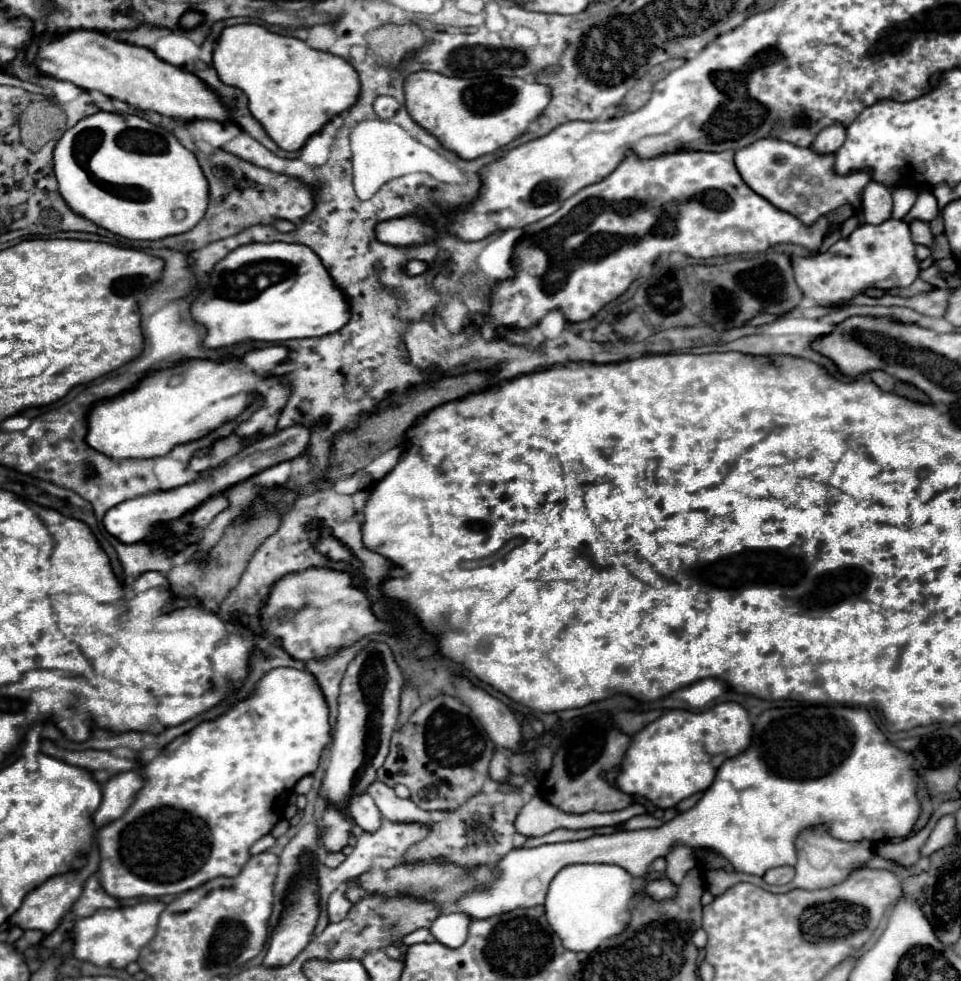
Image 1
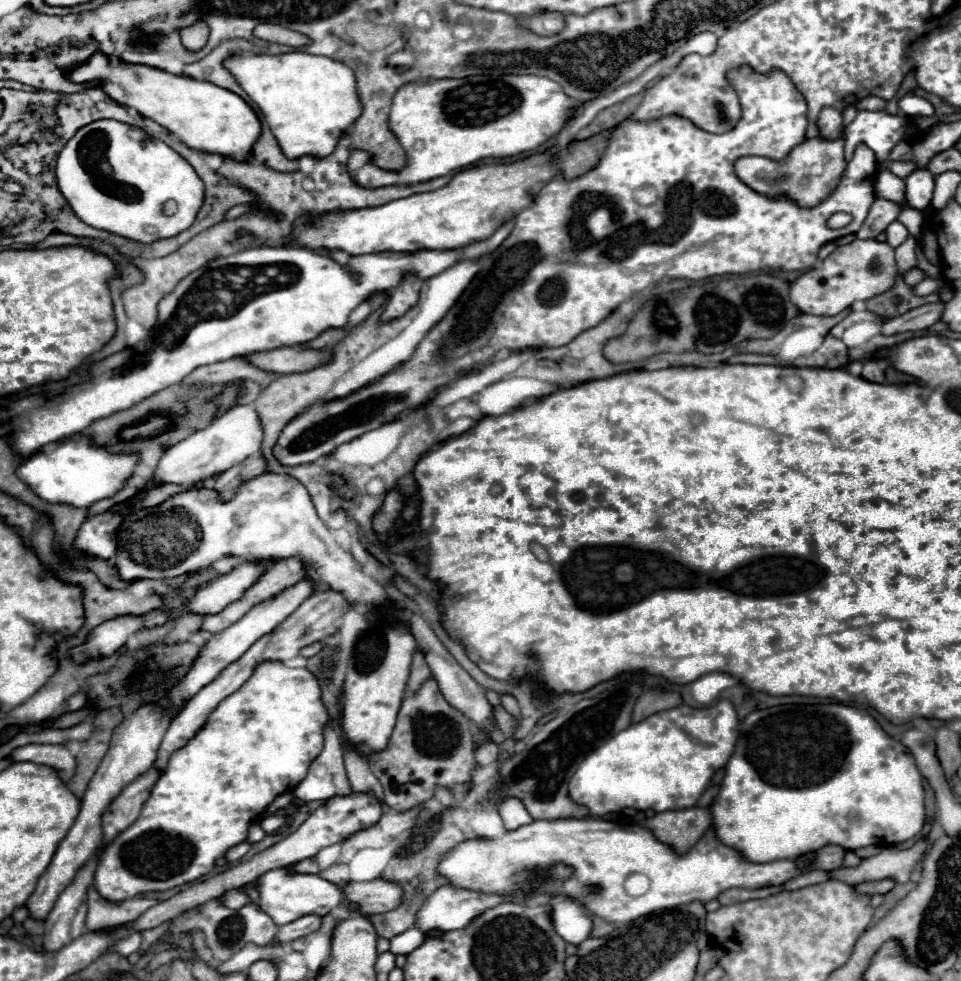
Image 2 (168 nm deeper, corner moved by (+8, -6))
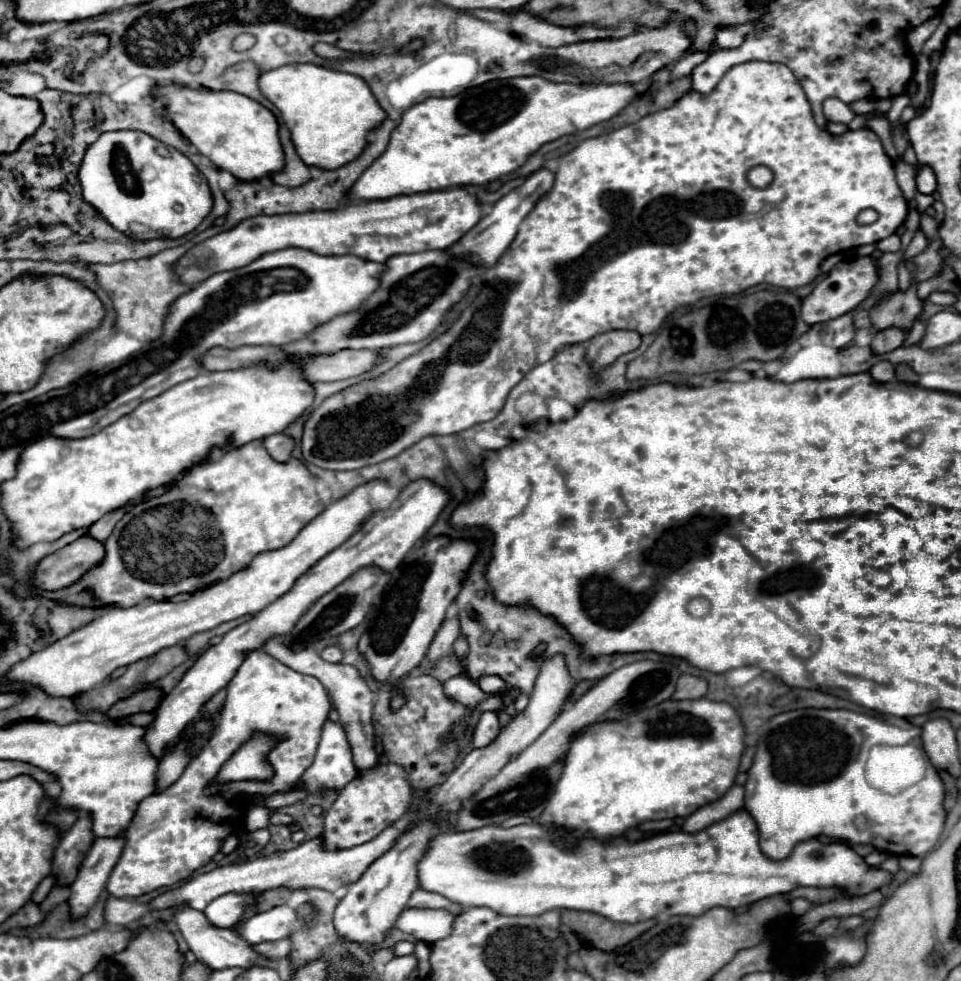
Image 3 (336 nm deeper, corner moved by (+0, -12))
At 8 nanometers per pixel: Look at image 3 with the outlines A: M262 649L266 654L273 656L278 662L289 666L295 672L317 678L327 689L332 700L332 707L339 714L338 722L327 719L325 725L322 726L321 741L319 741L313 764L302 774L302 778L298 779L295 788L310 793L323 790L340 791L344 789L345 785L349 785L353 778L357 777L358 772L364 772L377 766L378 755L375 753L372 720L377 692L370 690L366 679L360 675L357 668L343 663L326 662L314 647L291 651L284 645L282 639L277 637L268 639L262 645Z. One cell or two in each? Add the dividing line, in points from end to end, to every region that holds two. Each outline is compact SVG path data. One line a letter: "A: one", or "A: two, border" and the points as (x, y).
A: two, border (338, 721), (344, 729), (347, 743), (351, 748), (352, 763), (358, 771)

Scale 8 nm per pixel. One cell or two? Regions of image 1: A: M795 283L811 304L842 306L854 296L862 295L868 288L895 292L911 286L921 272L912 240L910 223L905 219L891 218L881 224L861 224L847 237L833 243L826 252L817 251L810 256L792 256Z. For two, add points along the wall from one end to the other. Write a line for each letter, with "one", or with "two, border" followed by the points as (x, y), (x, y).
A: one

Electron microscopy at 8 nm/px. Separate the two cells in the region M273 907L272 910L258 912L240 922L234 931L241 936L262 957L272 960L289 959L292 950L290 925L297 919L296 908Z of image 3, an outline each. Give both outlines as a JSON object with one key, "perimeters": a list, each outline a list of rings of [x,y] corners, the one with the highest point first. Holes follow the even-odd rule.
{"perimeters":[[[[273,907],[272,910],[258,912],[251,918],[240,922],[234,927],[234,931],[249,945],[257,945],[262,942],[276,942],[290,937],[290,925],[297,919],[296,908],[285,910],[289,907]]],[[[290,937],[277,940],[276,942],[262,942],[261,944],[253,945],[254,950],[262,957],[272,960],[289,959],[292,950]]]]}

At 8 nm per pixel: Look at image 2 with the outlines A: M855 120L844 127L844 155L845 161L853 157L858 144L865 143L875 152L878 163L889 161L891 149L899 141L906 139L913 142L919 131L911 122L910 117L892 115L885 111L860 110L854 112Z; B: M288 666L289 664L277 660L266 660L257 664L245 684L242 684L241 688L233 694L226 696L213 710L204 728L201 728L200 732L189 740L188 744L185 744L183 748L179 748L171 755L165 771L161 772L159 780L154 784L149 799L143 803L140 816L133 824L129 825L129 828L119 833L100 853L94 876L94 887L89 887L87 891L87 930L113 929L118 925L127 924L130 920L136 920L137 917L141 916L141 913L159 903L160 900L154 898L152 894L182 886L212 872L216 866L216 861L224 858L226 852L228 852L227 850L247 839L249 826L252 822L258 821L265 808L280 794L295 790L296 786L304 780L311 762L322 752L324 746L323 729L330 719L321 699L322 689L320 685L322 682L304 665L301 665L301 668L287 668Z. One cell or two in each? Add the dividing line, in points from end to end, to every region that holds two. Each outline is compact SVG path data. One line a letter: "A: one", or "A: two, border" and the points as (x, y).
A: one
B: two, border (94, 887), (102, 897), (113, 901), (120, 901), (141, 894), (151, 895)

